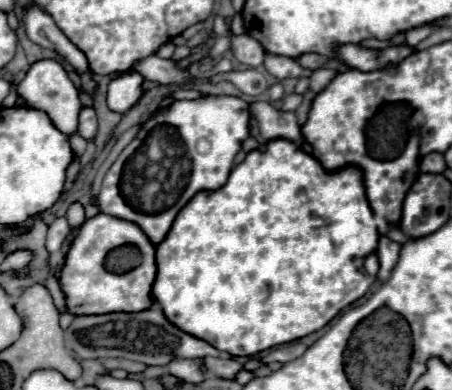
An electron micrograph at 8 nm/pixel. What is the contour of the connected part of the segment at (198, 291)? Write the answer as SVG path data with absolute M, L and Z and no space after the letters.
M270 140L262 144L258 150L248 152L244 162L240 162L232 172L228 182L216 190L216 192L198 192L178 212L170 232L166 234L166 240L156 246L156 280L152 286L152 298L162 306L164 316L182 332L190 332L190 336L198 336L200 340L212 344L216 350L228 352L232 356L254 356L260 354L272 346L280 346L286 342L300 340L322 326L326 326L336 314L340 314L346 306L352 302L360 300L372 282L376 280L376 272L368 272L368 258L374 254L374 248L378 246L378 230L374 224L372 210L368 206L366 194L364 194L364 184L362 184L362 174L358 168L348 166L336 172L326 172L316 158L306 154L296 142L290 140Z

